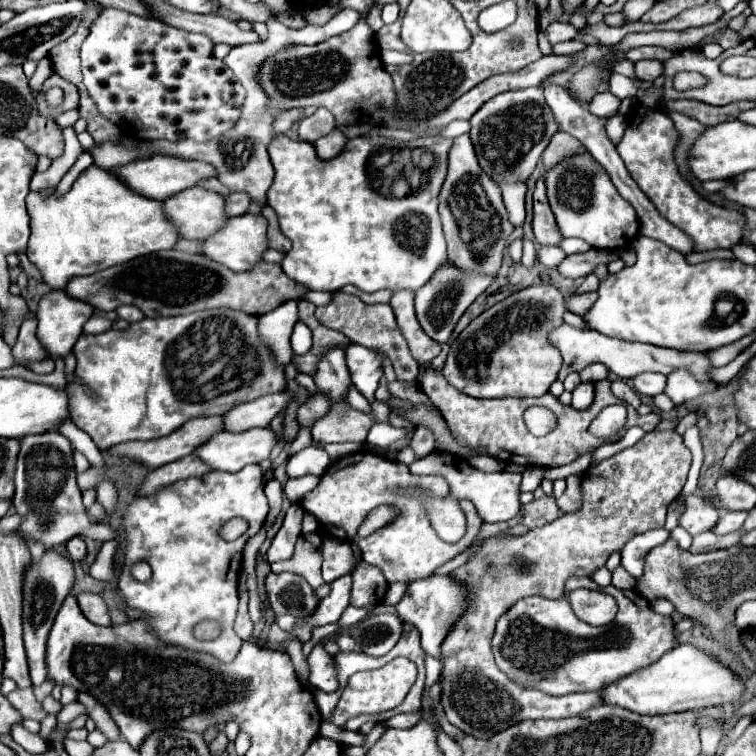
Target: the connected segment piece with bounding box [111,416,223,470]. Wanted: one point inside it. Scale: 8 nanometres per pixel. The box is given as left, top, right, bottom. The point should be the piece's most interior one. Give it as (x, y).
(153, 453)

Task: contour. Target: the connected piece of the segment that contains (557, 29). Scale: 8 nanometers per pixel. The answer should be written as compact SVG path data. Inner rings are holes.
M555 22L547 30L547 36L549 36L551 44L573 40L573 38L577 38L577 34L579 34L579 30L575 26L571 26L571 24L565 24L565 22Z

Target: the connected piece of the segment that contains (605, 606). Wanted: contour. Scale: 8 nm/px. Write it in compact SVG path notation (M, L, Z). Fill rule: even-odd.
M675 430L647 432L635 446L625 448L625 450L617 452L615 456L611 456L611 458L591 466L587 472L583 472L583 506L579 512L563 514L555 522L545 524L541 528L533 528L533 530L529 530L529 534L525 534L521 538L501 538L501 536L489 538L483 544L483 548L467 560L467 564L463 564L461 568L457 568L453 572L453 574L457 574L457 578L469 578L469 582L473 582L473 590L477 590L477 610L473 610L473 614L465 614L465 618L461 618L461 622L457 622L457 626L453 628L453 634L449 634L449 638L445 640L445 646L441 650L443 652L441 662L445 666L443 676L441 676L441 686L443 686L441 706L445 710L447 720L453 726L461 728L463 732L467 732L475 738L491 738L493 734L497 734L521 720L527 720L527 718L567 718L567 716L583 714L585 710L603 704L601 692L549 696L541 690L523 688L523 686L511 682L495 666L495 660L493 660L491 638L493 638L495 622L519 598L541 594L551 600L567 596L575 616L587 624L593 624L593 626L609 624L615 618L617 602L609 594L591 592L591 590L573 590L567 594L565 580L571 574L591 576L591 572L595 568L605 566L605 562L613 550L621 552L621 548L633 536L643 534L653 528L663 528L667 508L679 496L679 492L687 480L689 466L691 466L691 450L683 444L683 438Z

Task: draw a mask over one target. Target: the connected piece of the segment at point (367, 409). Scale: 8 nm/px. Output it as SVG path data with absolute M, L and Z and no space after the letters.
M353 386L353 390L349 390L349 404L355 410L361 410L365 414L371 414L371 404L367 402L367 398Z

